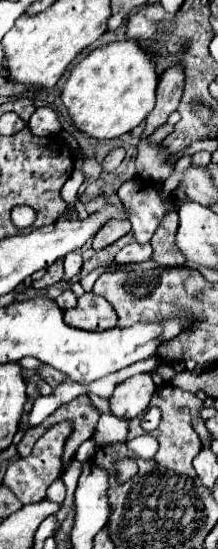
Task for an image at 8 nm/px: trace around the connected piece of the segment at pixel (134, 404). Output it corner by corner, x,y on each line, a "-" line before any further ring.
140,373
126,379
110,395
110,413
120,419
134,419
148,409
148,403
156,391
150,373

